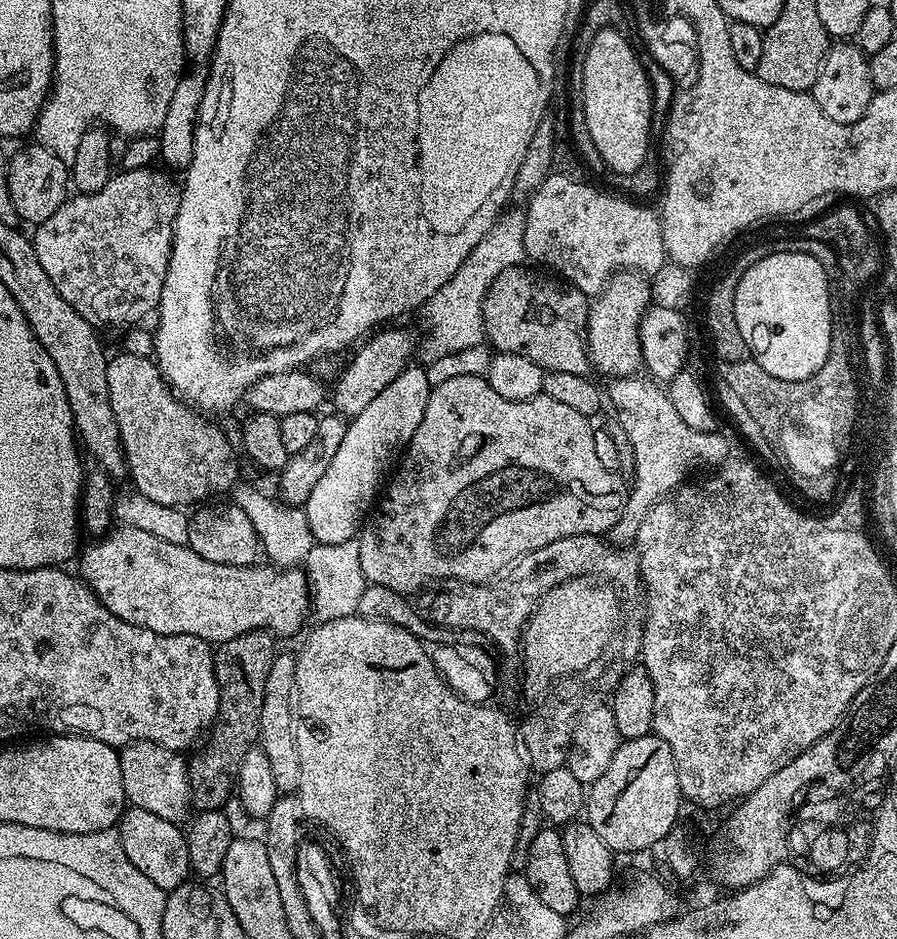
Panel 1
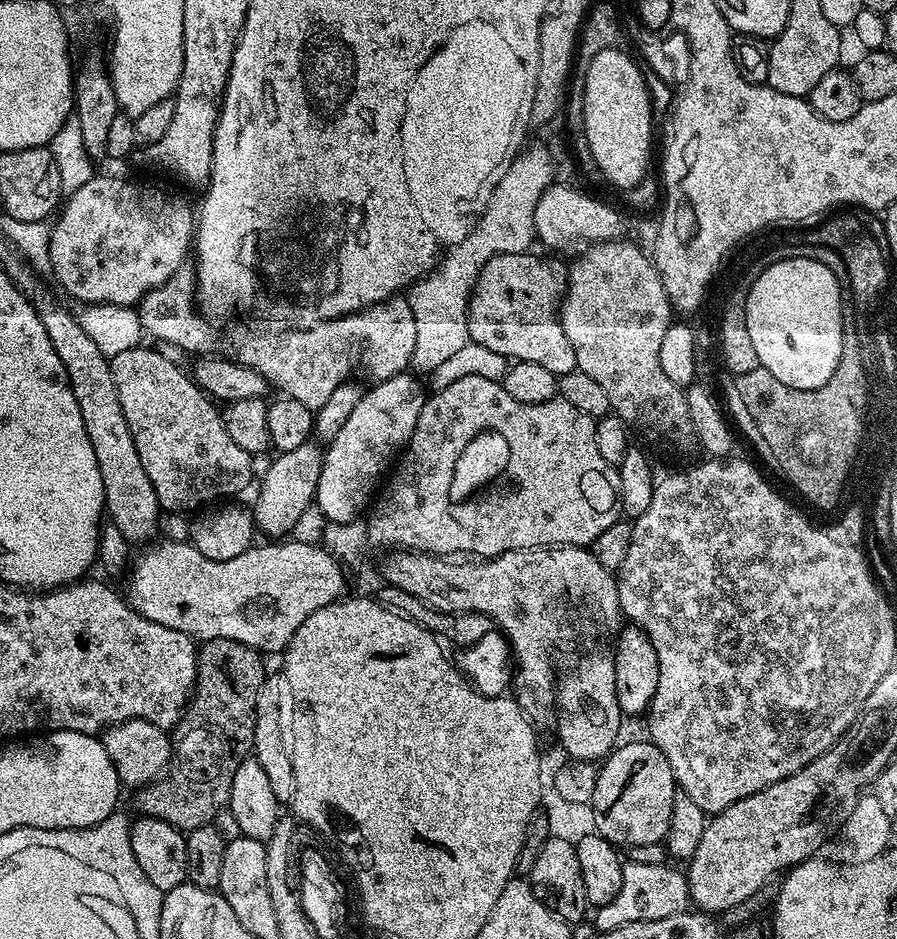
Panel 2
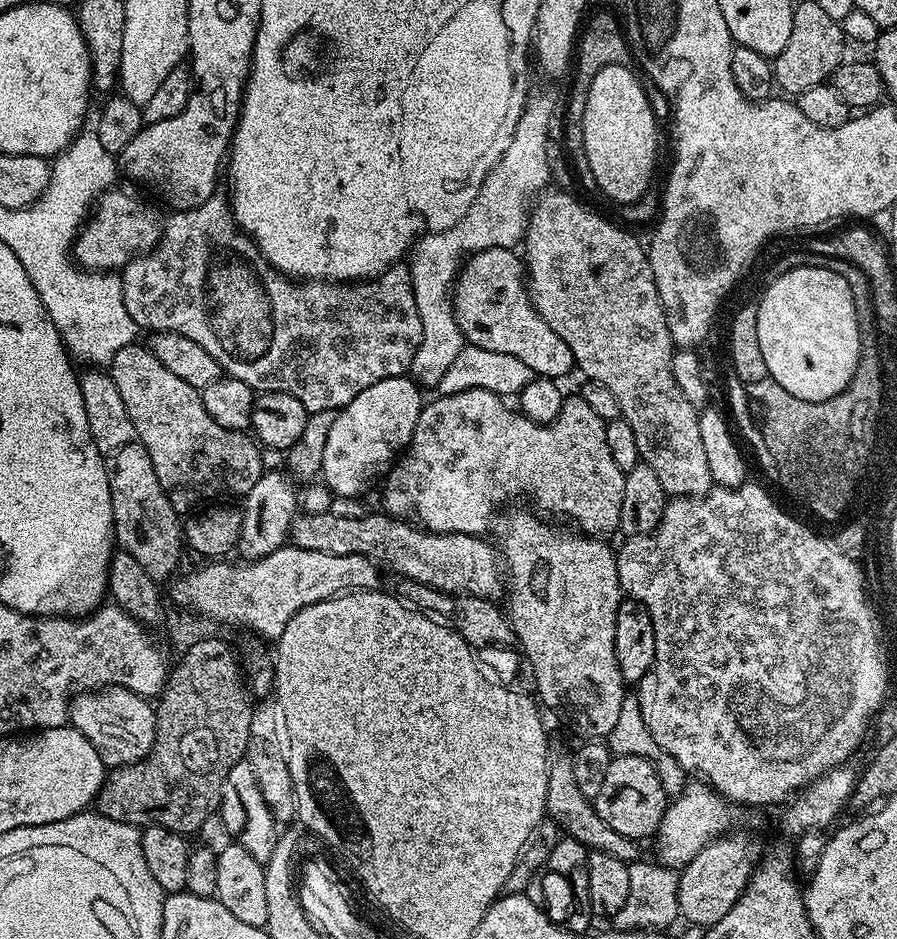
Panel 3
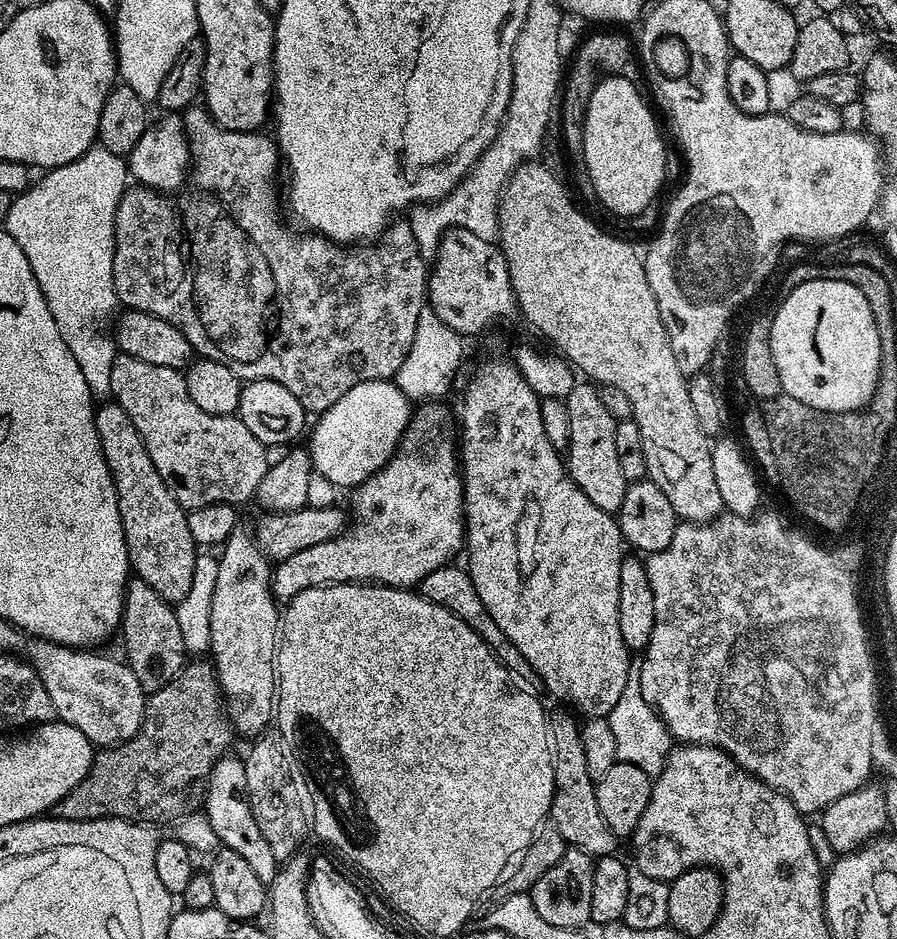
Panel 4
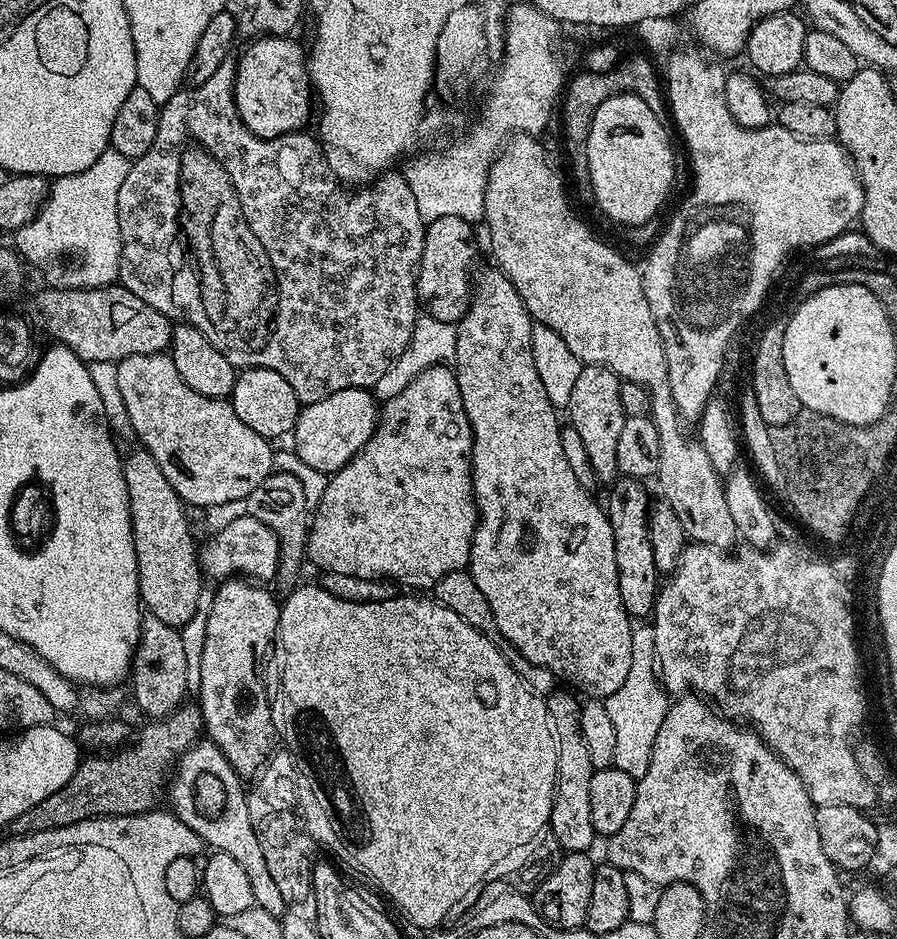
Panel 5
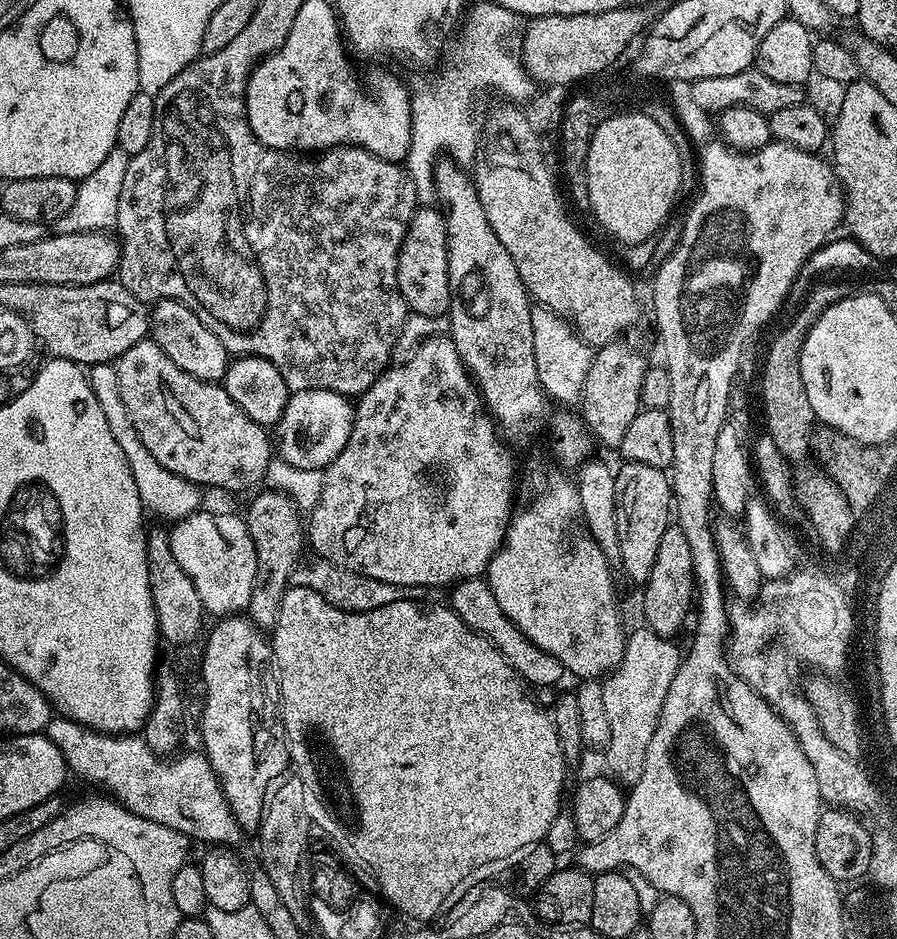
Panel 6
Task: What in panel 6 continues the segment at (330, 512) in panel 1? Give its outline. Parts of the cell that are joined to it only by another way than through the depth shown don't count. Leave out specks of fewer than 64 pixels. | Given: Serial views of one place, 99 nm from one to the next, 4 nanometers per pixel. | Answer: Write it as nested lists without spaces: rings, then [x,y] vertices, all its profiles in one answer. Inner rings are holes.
[[[315,388],[291,393],[286,410],[282,410],[280,423],[274,428],[279,459],[290,462],[290,466],[302,466],[302,470],[327,468],[338,454],[342,454],[342,446],[346,446],[350,438],[353,411],[353,401],[337,392]]]

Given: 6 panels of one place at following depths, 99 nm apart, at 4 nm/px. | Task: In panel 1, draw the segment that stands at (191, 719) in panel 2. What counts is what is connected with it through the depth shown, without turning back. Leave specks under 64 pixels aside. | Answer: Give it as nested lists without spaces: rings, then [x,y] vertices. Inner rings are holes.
[[[259,628],[215,645],[212,657],[220,691],[220,713],[207,737],[209,740],[204,756],[190,764],[192,799],[197,809],[221,810],[228,800],[233,799],[236,775],[242,766],[242,758],[246,758],[250,749],[257,747],[260,738],[266,677],[270,675],[272,660],[278,655],[275,643],[277,641],[271,632]]]

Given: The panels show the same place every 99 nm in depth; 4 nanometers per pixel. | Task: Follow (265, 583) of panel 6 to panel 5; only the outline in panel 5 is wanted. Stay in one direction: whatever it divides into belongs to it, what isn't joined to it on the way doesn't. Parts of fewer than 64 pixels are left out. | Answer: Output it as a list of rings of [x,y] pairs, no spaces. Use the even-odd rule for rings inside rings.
[[[274,470],[242,501],[242,508],[247,515],[258,518],[262,526],[270,526],[280,540],[280,565],[276,571],[275,587],[287,594],[297,587],[301,579],[300,567],[306,564],[306,549],[310,531],[310,505],[306,502],[306,493],[302,491],[302,482],[294,474]]]

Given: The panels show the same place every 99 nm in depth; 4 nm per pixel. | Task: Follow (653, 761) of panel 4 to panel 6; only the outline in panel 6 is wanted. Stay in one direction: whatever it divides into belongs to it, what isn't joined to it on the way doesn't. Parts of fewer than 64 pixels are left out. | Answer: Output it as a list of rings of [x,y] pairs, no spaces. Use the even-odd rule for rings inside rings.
[[[640,626],[627,633],[624,642],[624,653],[618,666],[607,673],[603,681],[602,699],[606,705],[606,718],[610,722],[610,742],[606,749],[606,768],[611,779],[624,786],[631,786],[642,778],[642,766],[646,762],[646,746],[650,746],[650,738],[654,738],[654,730],[658,726],[658,718],[662,714],[662,702],[666,702],[666,694],[670,690],[670,682],[674,682],[674,674],[680,669],[682,652],[675,648],[671,639],[655,633],[650,627]]]

